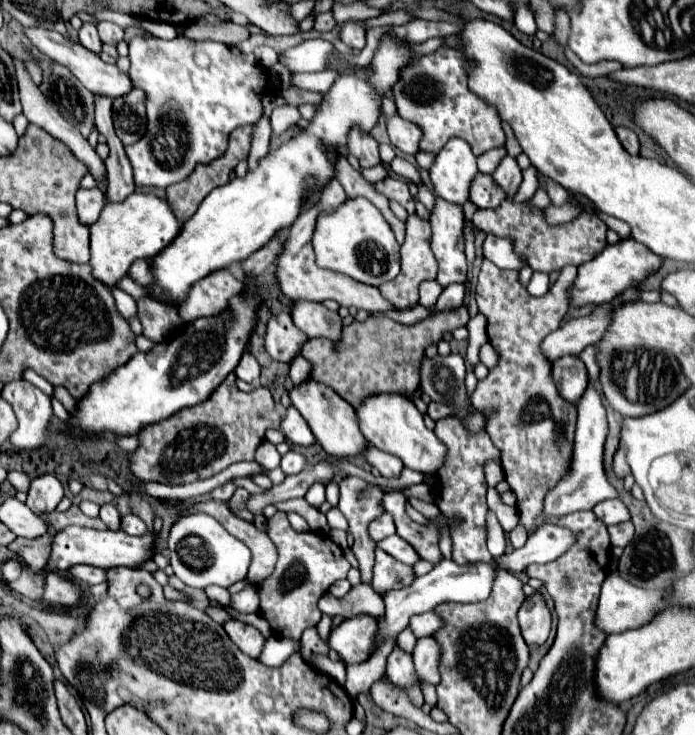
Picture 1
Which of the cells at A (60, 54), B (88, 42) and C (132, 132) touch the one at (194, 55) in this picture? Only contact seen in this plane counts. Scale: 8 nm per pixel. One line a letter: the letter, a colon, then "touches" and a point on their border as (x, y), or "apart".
A: touches (130, 79)
B: apart
C: touches (145, 115)

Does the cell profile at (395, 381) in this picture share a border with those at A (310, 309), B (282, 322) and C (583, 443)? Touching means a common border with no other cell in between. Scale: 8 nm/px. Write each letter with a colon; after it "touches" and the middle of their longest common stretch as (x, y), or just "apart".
A: touches (328, 338)
B: touches (304, 343)
C: apart

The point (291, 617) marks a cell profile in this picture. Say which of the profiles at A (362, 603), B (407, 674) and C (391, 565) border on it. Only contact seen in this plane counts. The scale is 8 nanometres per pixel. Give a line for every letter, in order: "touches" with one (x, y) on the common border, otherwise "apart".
A: touches (319, 600)
B: apart
C: apart

